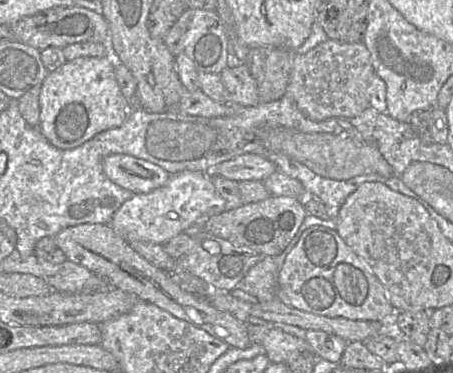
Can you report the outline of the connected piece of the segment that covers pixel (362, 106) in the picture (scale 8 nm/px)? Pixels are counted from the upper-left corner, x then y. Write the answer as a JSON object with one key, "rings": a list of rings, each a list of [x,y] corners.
{"rings":[[[327,39],[305,54],[295,54],[287,87],[298,109],[312,121],[356,117],[370,107],[369,85],[375,71],[363,42],[340,43]]]}

